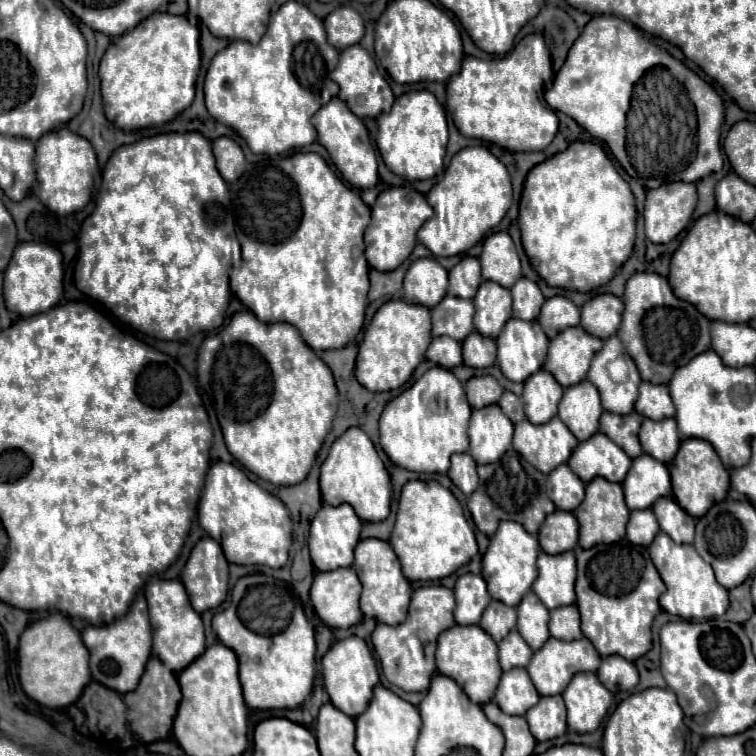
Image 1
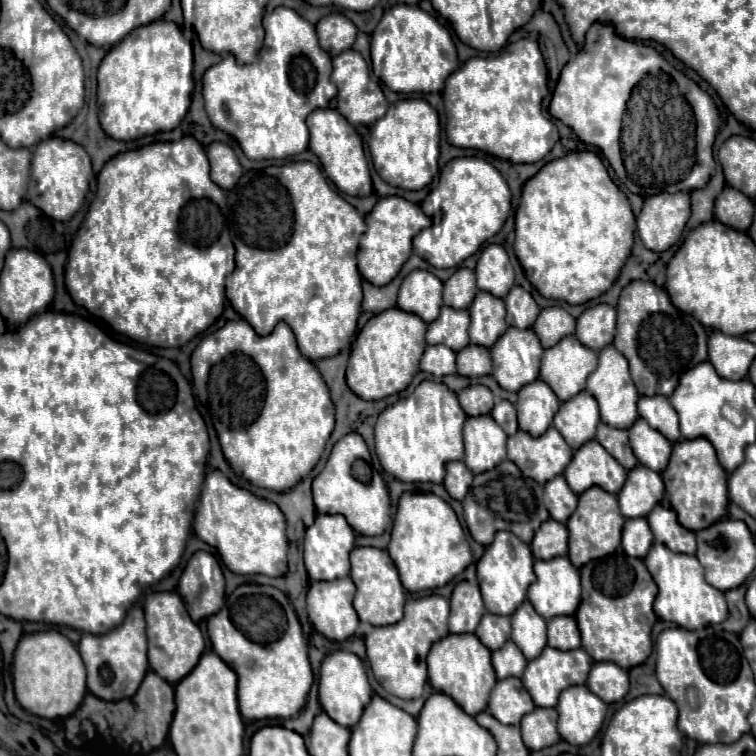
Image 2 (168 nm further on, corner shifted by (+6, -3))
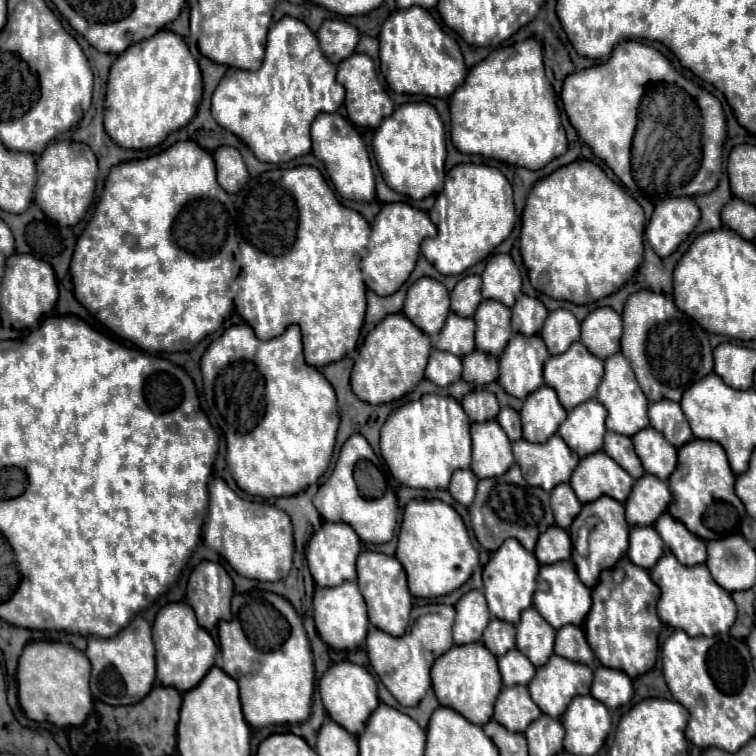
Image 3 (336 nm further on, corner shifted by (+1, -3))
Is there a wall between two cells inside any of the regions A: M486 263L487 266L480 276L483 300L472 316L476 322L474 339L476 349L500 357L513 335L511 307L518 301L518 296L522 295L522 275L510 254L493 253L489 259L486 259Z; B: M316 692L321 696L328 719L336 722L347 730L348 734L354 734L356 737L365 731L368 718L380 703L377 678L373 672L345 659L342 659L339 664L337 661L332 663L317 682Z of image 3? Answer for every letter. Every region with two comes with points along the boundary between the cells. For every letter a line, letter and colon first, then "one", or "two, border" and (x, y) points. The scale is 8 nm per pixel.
A: two, border (483, 299), (500, 301), (510, 309)
B: one

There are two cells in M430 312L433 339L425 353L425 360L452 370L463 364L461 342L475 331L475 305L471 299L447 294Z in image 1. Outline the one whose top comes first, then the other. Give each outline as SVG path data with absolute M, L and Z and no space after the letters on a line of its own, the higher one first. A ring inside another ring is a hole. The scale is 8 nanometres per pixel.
M447 294L430 312L433 337L446 336L462 342L475 331L475 305L471 299L459 299Z
M446 336L433 337L425 353L425 360L443 369L452 370L463 364L461 342Z

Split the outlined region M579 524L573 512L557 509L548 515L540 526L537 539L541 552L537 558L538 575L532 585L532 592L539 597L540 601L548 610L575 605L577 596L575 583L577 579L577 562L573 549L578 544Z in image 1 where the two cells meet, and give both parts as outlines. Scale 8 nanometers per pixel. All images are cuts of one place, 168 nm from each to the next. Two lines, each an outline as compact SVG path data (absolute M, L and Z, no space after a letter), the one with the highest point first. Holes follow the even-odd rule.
M557 509L540 526L537 539L541 551L549 554L573 551L578 544L579 524L573 512Z
M541 551L537 558L537 571L531 590L548 610L575 605L577 562L573 551L554 555Z

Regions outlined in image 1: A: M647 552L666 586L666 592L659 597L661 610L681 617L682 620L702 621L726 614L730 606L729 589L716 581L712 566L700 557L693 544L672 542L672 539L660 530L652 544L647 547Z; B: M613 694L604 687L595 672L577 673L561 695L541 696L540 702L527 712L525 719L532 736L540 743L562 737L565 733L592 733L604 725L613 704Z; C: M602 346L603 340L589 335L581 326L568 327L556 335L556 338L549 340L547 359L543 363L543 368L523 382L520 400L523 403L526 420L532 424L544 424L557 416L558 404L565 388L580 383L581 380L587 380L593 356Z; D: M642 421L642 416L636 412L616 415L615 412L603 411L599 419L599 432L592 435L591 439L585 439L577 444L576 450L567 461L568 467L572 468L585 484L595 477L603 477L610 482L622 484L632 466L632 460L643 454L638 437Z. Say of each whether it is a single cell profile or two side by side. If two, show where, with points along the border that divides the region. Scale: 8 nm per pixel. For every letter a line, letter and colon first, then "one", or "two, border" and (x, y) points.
A: one
B: two, border (562, 695), (566, 708), (566, 728), (568, 730)
C: two, border (543, 368), (553, 378), (564, 388)
D: two, border (599, 432), (602, 431), (632, 459)

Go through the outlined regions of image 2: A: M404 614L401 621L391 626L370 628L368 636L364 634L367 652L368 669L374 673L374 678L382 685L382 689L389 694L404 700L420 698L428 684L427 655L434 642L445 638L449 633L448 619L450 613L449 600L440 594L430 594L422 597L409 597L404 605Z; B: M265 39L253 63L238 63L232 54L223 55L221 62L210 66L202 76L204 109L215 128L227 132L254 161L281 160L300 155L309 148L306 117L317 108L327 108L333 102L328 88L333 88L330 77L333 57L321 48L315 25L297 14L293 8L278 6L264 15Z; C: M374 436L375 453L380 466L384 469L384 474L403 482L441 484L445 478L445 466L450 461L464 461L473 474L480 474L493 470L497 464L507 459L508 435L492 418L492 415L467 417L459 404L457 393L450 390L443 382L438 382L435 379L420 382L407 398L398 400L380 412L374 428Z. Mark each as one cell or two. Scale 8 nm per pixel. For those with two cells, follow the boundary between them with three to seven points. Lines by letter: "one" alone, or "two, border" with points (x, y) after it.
A: one
B: one
C: two, border (467, 417), (462, 426), (463, 460)

